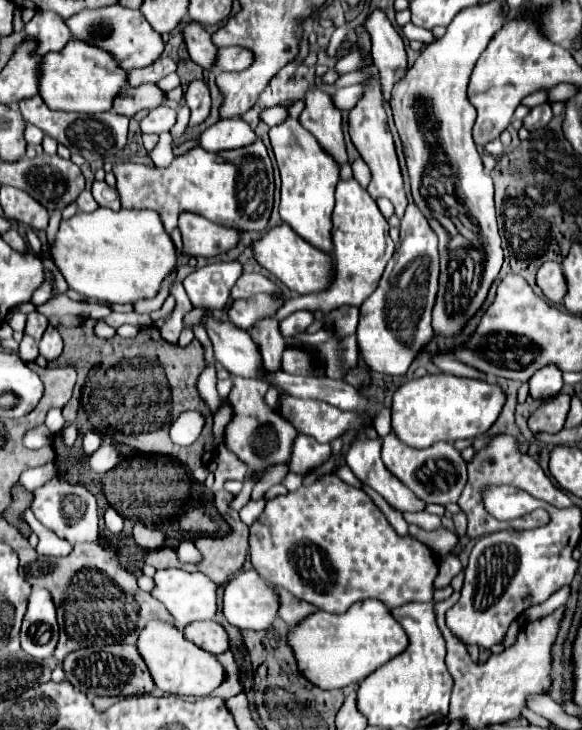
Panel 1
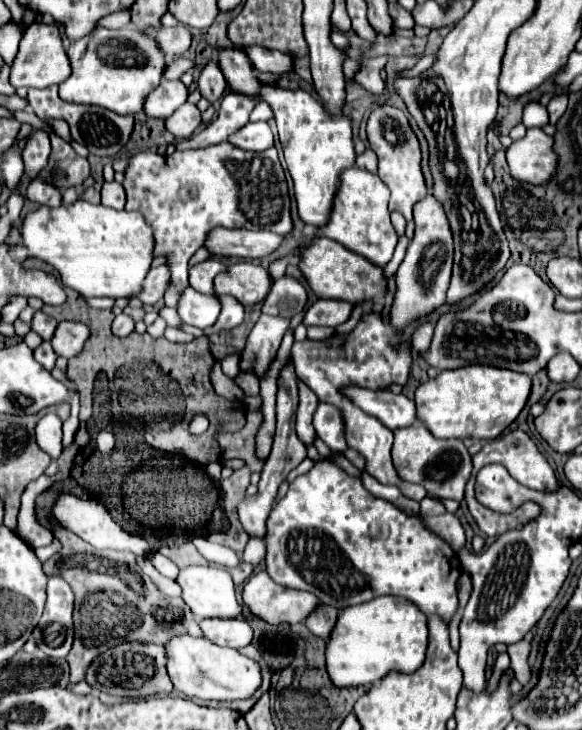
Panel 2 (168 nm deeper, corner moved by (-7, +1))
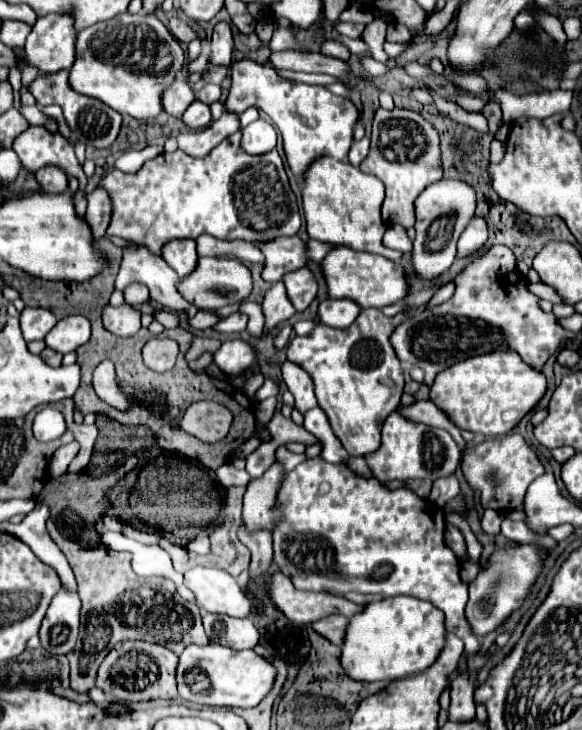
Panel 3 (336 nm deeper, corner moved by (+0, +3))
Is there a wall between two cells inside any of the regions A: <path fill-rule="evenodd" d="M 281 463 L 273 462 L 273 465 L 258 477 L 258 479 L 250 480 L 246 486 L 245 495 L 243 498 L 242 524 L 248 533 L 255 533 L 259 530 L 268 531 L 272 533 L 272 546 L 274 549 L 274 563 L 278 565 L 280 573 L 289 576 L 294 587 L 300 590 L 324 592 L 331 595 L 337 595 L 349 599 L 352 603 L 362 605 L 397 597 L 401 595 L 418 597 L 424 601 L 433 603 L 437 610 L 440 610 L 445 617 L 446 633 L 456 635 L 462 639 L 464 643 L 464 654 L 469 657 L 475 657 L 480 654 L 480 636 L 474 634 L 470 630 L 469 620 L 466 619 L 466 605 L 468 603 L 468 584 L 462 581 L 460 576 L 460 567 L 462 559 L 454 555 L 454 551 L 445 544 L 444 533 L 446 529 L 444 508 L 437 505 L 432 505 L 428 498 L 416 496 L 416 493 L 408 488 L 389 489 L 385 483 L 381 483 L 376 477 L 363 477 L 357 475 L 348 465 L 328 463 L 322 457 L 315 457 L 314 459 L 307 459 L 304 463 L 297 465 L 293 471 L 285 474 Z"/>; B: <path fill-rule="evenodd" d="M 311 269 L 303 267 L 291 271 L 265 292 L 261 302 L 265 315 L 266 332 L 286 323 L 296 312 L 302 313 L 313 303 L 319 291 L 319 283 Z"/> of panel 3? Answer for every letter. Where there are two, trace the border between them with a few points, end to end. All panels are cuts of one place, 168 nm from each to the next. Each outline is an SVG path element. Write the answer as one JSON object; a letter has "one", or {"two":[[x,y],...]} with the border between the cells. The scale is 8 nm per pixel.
{"A":{"two":[[286,475],[280,484],[277,495],[283,517],[274,528],[273,533]]},"B":{"two":[[282,280],[288,299],[296,311]]}}

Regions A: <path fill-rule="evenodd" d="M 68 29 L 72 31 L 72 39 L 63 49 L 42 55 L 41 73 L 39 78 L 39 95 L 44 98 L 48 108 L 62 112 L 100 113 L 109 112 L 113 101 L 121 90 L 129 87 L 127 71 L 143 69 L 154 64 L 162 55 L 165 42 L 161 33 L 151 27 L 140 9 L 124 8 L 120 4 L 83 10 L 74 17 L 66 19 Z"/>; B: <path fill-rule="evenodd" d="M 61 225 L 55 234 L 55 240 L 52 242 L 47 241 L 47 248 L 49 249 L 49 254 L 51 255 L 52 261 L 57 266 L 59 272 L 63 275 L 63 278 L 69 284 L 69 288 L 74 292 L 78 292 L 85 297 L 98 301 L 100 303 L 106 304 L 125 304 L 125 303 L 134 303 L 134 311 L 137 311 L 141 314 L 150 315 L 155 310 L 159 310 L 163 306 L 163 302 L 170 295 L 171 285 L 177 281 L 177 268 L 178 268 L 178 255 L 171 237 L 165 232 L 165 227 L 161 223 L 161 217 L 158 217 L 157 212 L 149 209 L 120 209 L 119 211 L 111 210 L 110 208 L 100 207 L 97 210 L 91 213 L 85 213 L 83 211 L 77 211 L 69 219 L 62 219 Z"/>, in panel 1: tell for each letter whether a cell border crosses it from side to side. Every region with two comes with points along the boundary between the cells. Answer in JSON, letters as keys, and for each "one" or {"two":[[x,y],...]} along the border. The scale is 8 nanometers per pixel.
{"A":{"two":[[72,39],[91,42],[106,49],[126,71]]},"B":{"two":[[176,269],[162,281],[152,297],[142,298],[134,303]]}}

